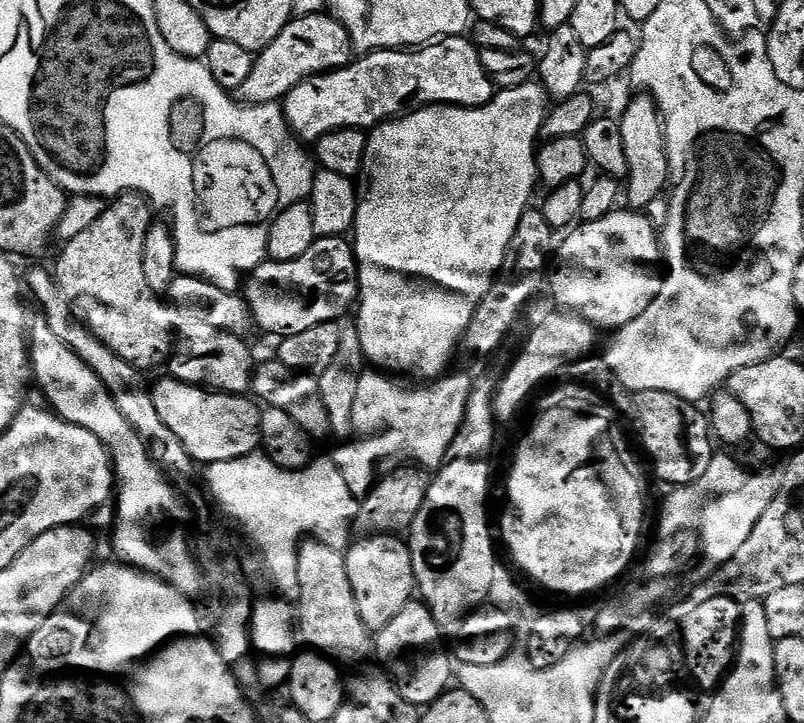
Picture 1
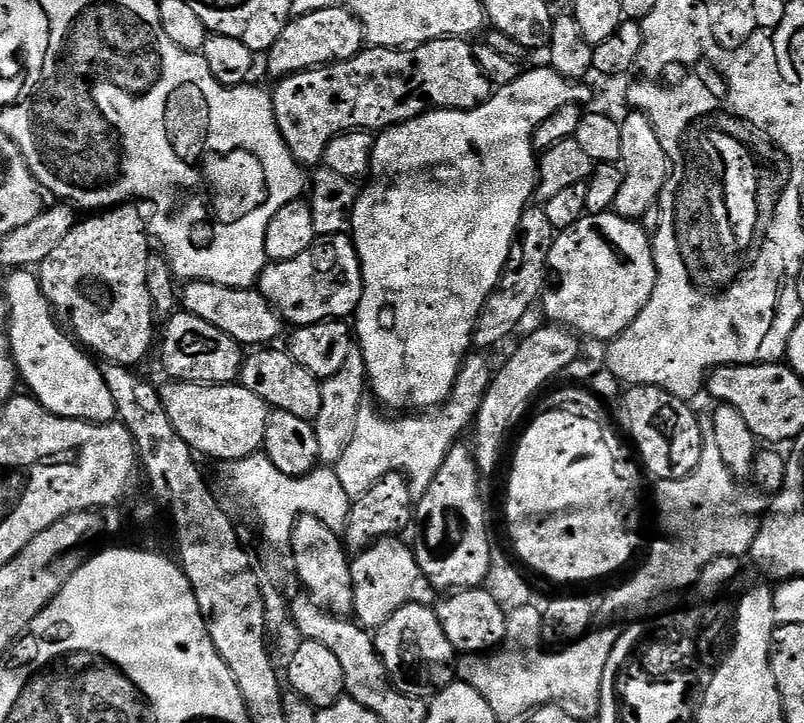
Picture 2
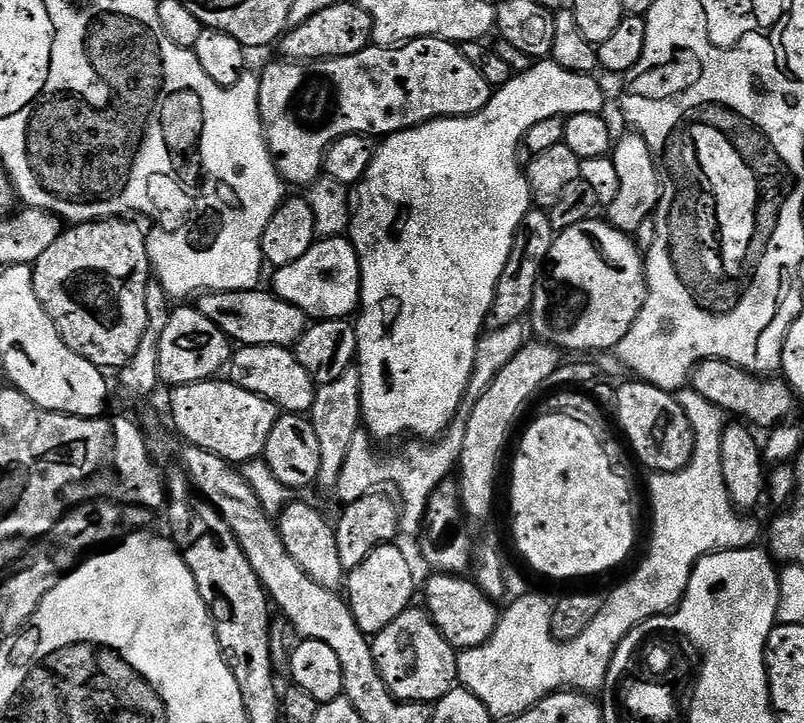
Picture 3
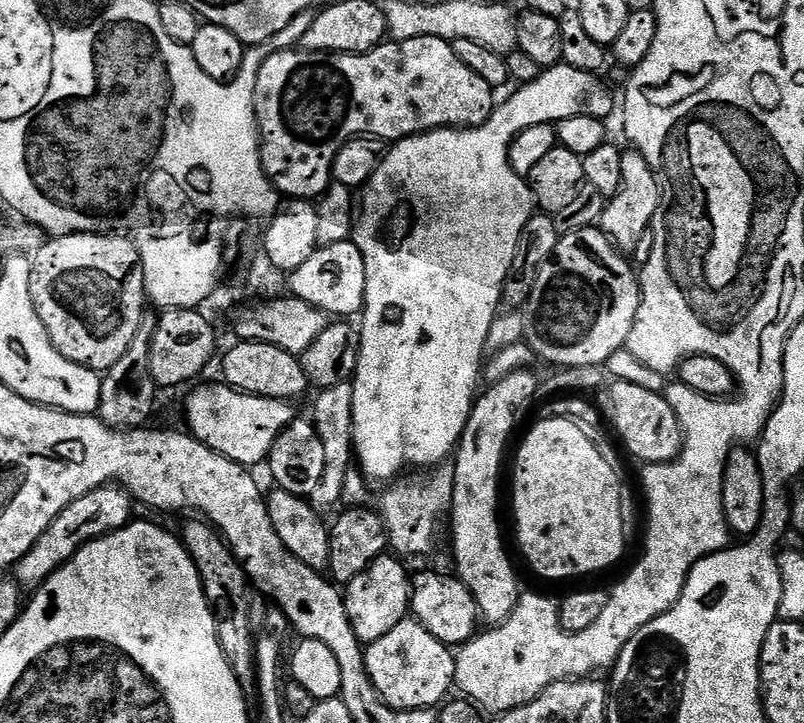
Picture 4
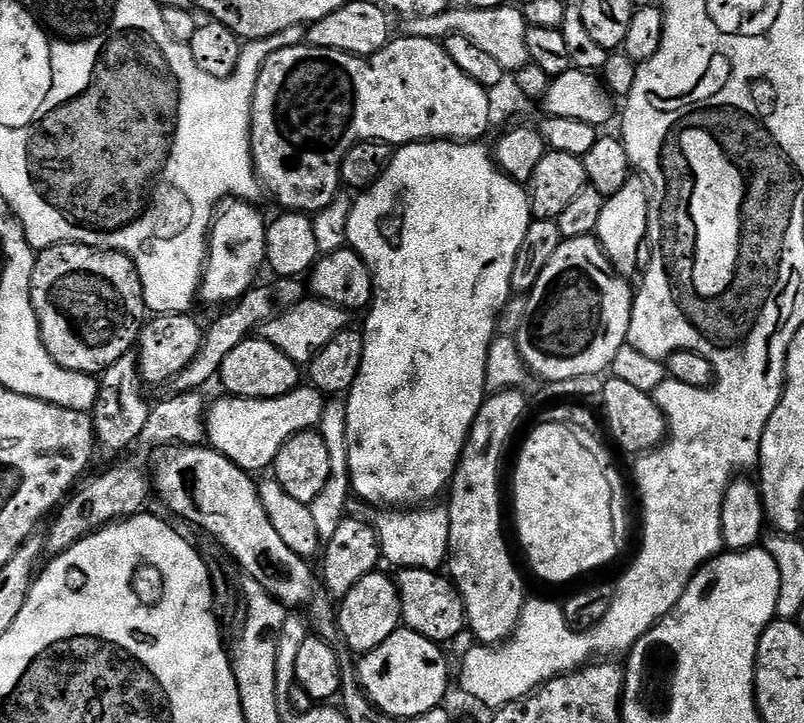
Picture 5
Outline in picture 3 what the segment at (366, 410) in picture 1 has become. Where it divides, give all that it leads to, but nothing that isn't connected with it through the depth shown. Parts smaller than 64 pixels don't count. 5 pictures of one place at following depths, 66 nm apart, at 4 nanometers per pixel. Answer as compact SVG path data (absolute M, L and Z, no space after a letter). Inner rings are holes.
M517 322L510 326L492 328L481 335L476 347L476 357L474 358L474 370L468 383L468 389L464 395L464 401L460 404L456 417L448 427L448 431L439 437L435 442L408 442L401 452L396 452L393 456L388 456L383 460L375 452L373 441L367 431L360 430L354 434L354 440L350 445L349 453L346 454L345 465L342 466L341 476L338 478L335 491L340 494L344 504L354 502L358 498L369 495L372 488L379 480L389 480L394 487L400 491L398 495L398 507L400 509L400 531L406 537L419 537L424 527L424 515L428 509L430 498L435 494L440 485L449 479L448 476L457 471L462 454L462 442L466 442L466 422L472 412L472 407L490 390L490 382L502 374L502 366L518 354L526 343L526 328L523 323Z

